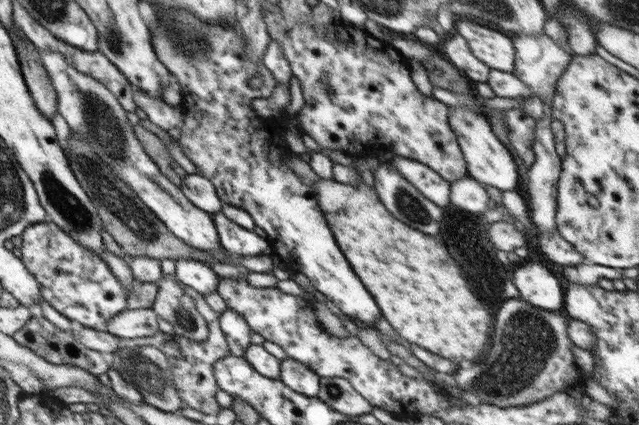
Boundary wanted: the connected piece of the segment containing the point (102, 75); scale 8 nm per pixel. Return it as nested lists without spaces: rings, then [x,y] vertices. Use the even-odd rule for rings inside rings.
[[[64,42],[64,47],[66,51],[63,56],[74,69],[102,82],[102,85],[118,98],[126,111],[135,111],[133,87],[101,51],[84,51],[68,42]]]

